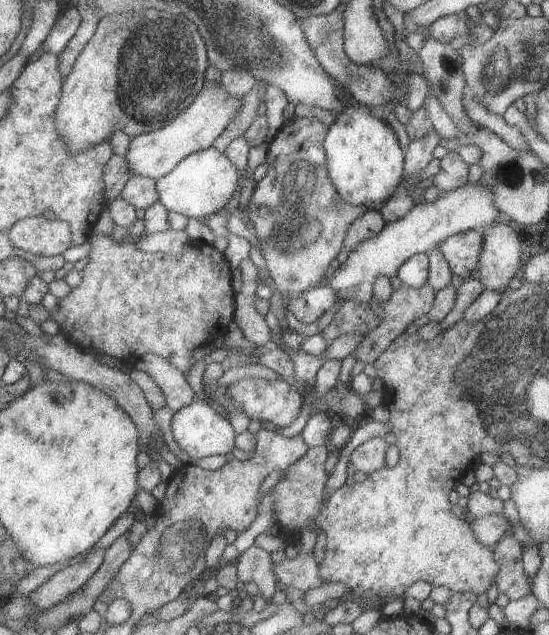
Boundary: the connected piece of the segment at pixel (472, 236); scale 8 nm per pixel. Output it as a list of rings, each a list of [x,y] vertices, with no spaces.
[[[470,230],[455,233],[438,244],[451,273],[460,277],[462,281],[468,279],[470,271],[477,267],[482,240],[481,230]]]

